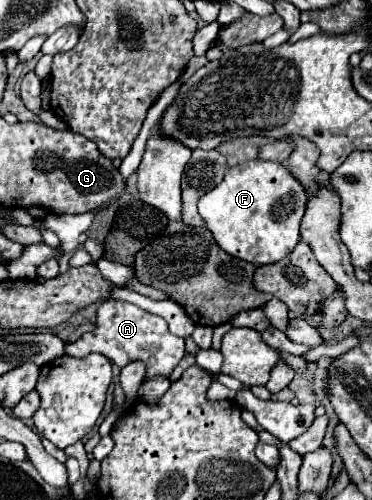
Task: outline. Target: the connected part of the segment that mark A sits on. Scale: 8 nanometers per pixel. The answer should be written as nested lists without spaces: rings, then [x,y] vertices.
[[[105,301],[97,309],[97,327],[91,333],[85,333],[79,341],[69,343],[65,347],[65,353],[71,357],[85,357],[87,353],[103,353],[117,365],[127,365],[135,359],[141,359],[147,363],[147,379],[161,375],[169,377],[171,369],[179,363],[179,359],[185,353],[185,341],[181,337],[175,337],[169,333],[169,327],[163,317],[151,315],[149,311],[123,301]]]

